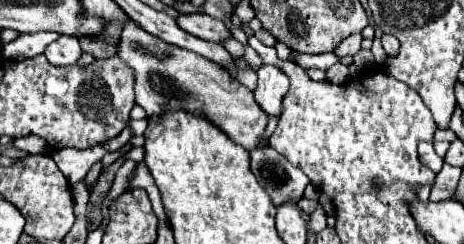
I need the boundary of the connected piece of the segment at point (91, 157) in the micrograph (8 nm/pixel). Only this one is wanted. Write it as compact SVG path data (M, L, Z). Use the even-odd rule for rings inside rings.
M100 145L92 147L92 149L84 149L84 151L78 151L78 149L56 149L52 153L52 159L58 163L58 169L66 177L68 185L74 187L78 181L86 179L88 171L98 161L102 161L102 157L106 153L108 151L104 147L100 147Z

